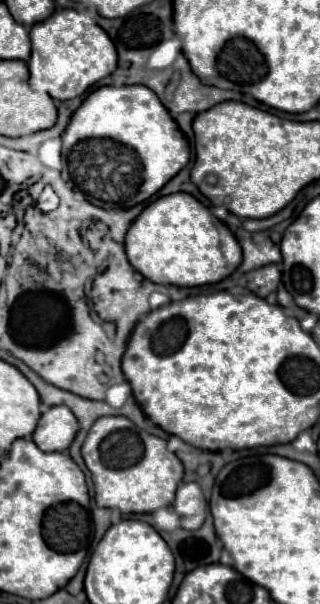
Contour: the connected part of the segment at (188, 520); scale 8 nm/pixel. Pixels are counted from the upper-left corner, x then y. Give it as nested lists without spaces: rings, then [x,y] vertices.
[[[196,482],[180,484],[176,490],[174,500],[174,512],[180,516],[180,526],[184,530],[196,530],[204,524],[206,518],[206,498],[202,494],[202,488]]]

